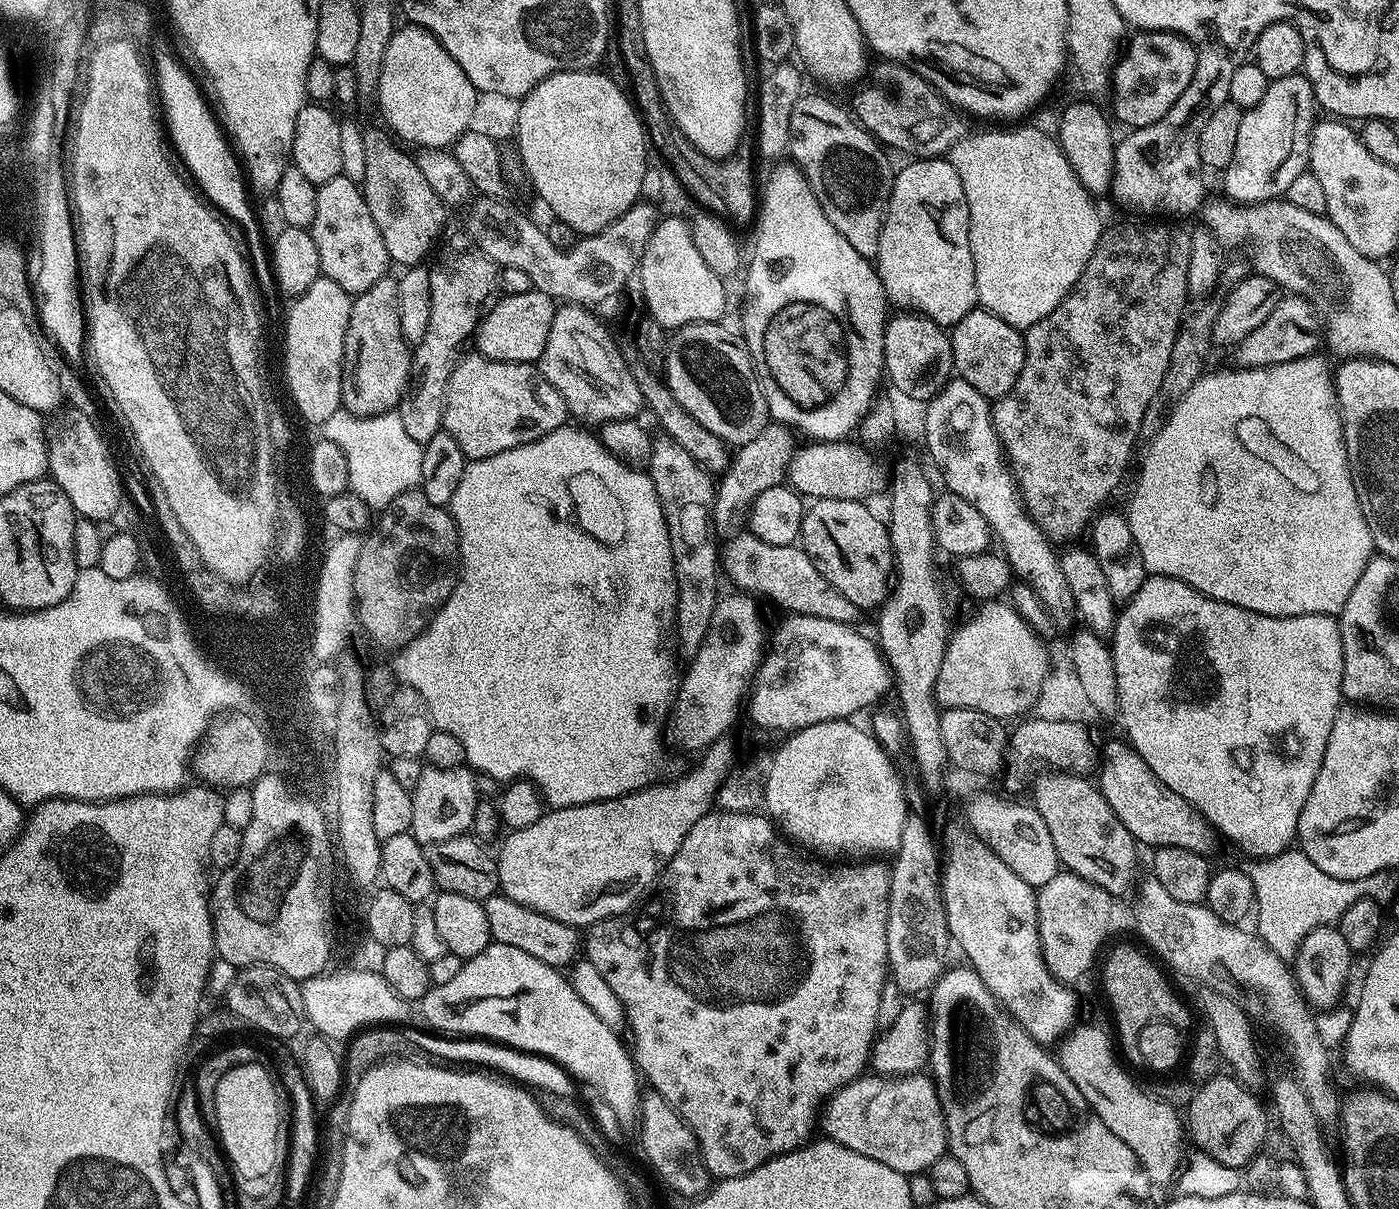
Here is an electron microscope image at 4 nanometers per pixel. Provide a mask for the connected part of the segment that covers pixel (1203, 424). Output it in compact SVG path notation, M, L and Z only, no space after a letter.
M1316 354L1303 356L1265 368L1233 367L1232 372L1209 371L1195 380L1182 402L1178 402L1178 406L1168 415L1160 433L1147 445L1148 453L1140 468L1140 481L1136 484L1136 493L1126 511L1134 542L1138 542L1145 573L1185 580L1191 588L1218 602L1230 602L1234 606L1242 606L1267 616L1330 616L1344 609L1346 598L1350 598L1350 590L1354 590L1354 582L1358 582L1362 570L1373 559L1374 549L1366 518L1356 497L1352 472L1348 469L1344 427L1336 403L1334 376L1318 357Z

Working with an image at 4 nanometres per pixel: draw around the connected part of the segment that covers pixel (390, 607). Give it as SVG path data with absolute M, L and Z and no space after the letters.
M422 491L400 492L394 502L383 505L381 512L384 513L381 516L379 513L374 527L363 537L365 540L360 553L358 548L354 556L354 596L359 597L362 626L373 645L381 653L384 651L396 654L410 642L414 642L414 638L422 635L429 619L439 612L455 590L460 546L451 511L447 507L430 502L430 498L426 498Z

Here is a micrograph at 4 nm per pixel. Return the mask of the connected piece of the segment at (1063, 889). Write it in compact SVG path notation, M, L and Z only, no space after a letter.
M1061 870L1050 882L1046 882L1036 892L1036 925L1040 931L1040 945L1044 947L1044 961L1053 976L1062 982L1080 980L1092 968L1092 963L1101 955L1100 947L1108 936L1108 923L1112 920L1113 897L1094 882L1074 872Z

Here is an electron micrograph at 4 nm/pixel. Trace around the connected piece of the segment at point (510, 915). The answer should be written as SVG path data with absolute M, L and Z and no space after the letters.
M503 894L491 896L483 901L483 905L486 910L486 922L490 926L490 934L495 943L526 950L526 954L538 958L538 962L546 962L546 966L557 970L567 969L575 964L581 955L582 932L579 927L558 922L546 914L530 910Z

